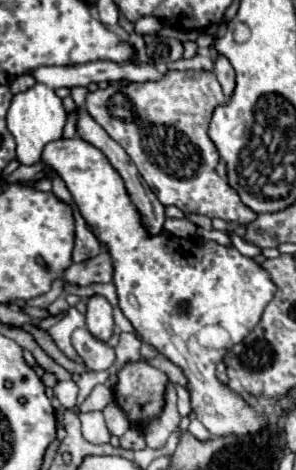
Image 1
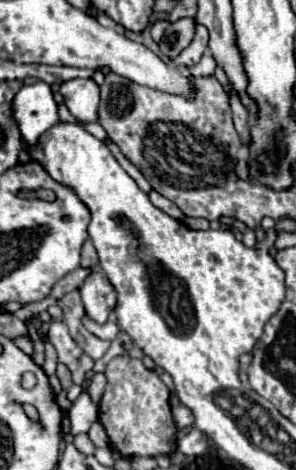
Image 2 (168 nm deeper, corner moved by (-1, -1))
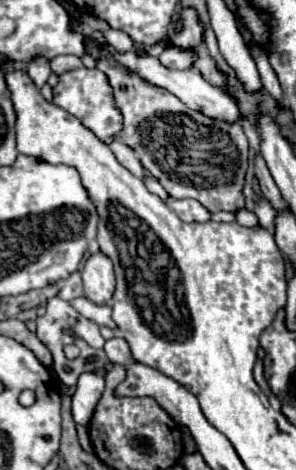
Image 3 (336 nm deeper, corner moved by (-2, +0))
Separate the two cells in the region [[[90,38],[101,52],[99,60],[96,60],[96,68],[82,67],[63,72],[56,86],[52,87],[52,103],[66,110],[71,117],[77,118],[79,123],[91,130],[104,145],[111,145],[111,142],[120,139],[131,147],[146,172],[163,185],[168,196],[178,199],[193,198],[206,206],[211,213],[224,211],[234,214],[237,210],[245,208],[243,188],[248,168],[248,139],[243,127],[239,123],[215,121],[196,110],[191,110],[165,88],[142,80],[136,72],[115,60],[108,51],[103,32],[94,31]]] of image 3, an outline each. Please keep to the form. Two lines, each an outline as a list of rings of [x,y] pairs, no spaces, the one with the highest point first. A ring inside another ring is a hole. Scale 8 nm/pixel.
[[[94,31],[90,38],[101,52],[99,60],[96,60],[96,67],[107,75],[113,87],[115,103],[123,116],[123,129],[118,134],[118,139],[134,150],[146,172],[163,185],[168,196],[178,199],[193,198],[206,206],[211,213],[224,211],[234,214],[237,210],[245,208],[243,188],[248,168],[248,139],[243,127],[239,123],[215,121],[196,110],[191,110],[165,88],[142,80],[136,72],[115,60],[108,51],[108,43],[103,32]]]
[[[77,68],[63,72],[58,78],[56,86],[52,87],[53,101],[55,106],[66,110],[71,117],[77,118],[80,124],[91,130],[91,133],[104,142],[111,145],[118,139],[123,129],[123,116],[115,103],[113,87],[104,72],[96,68]]]

